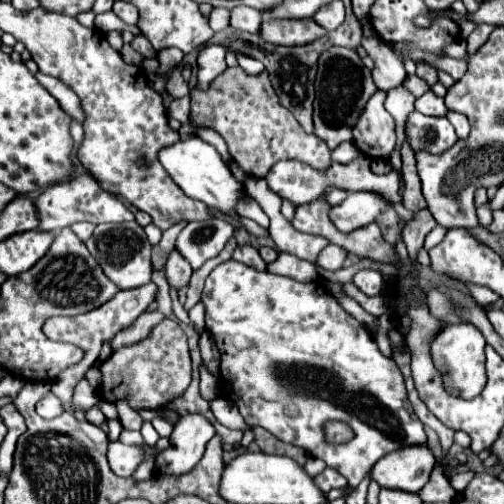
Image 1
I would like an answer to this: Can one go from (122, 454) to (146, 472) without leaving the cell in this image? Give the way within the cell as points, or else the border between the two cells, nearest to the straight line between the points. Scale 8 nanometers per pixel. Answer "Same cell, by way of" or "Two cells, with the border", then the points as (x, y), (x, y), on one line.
Two cells, with the border (132, 476), (134, 474), (134, 471), (136, 471), (136, 469), (143, 462), (145, 462), (149, 455)

